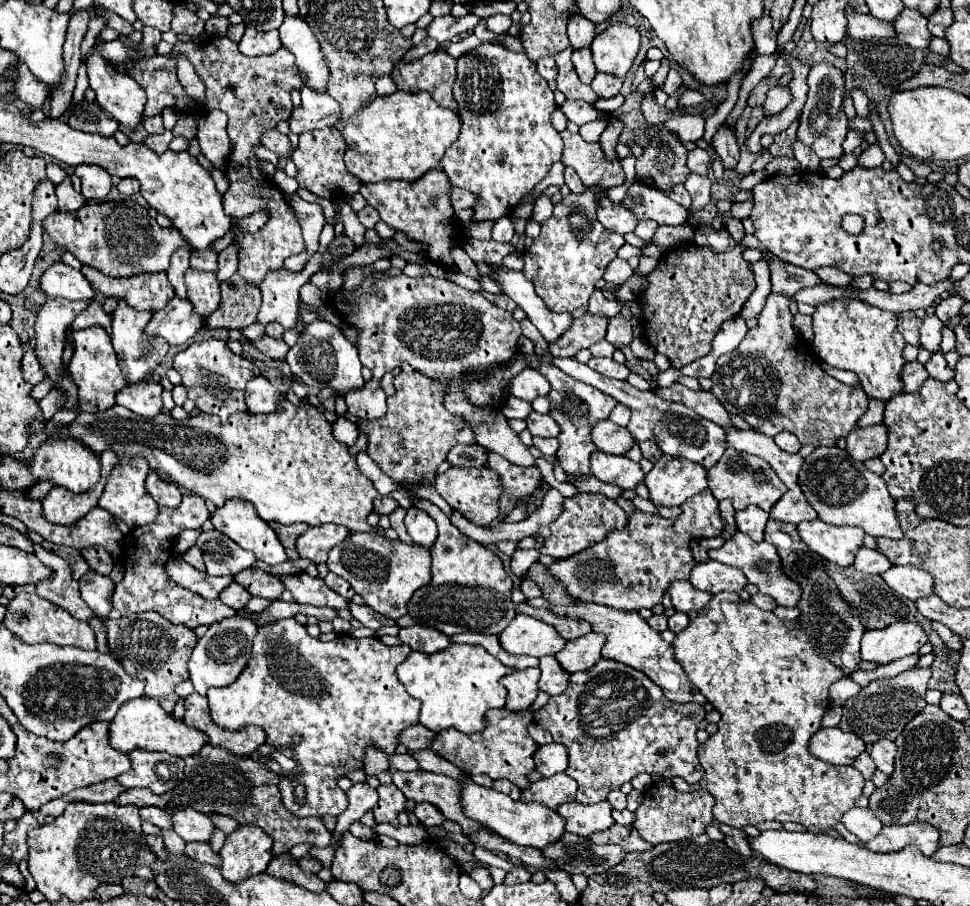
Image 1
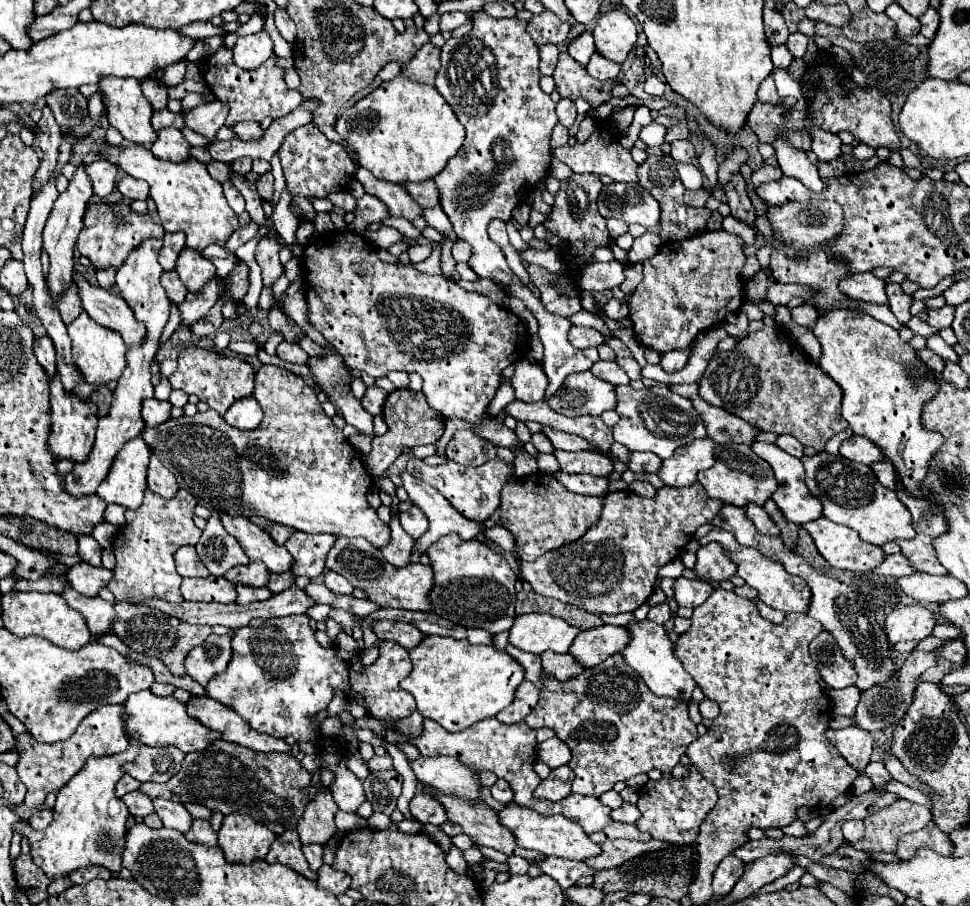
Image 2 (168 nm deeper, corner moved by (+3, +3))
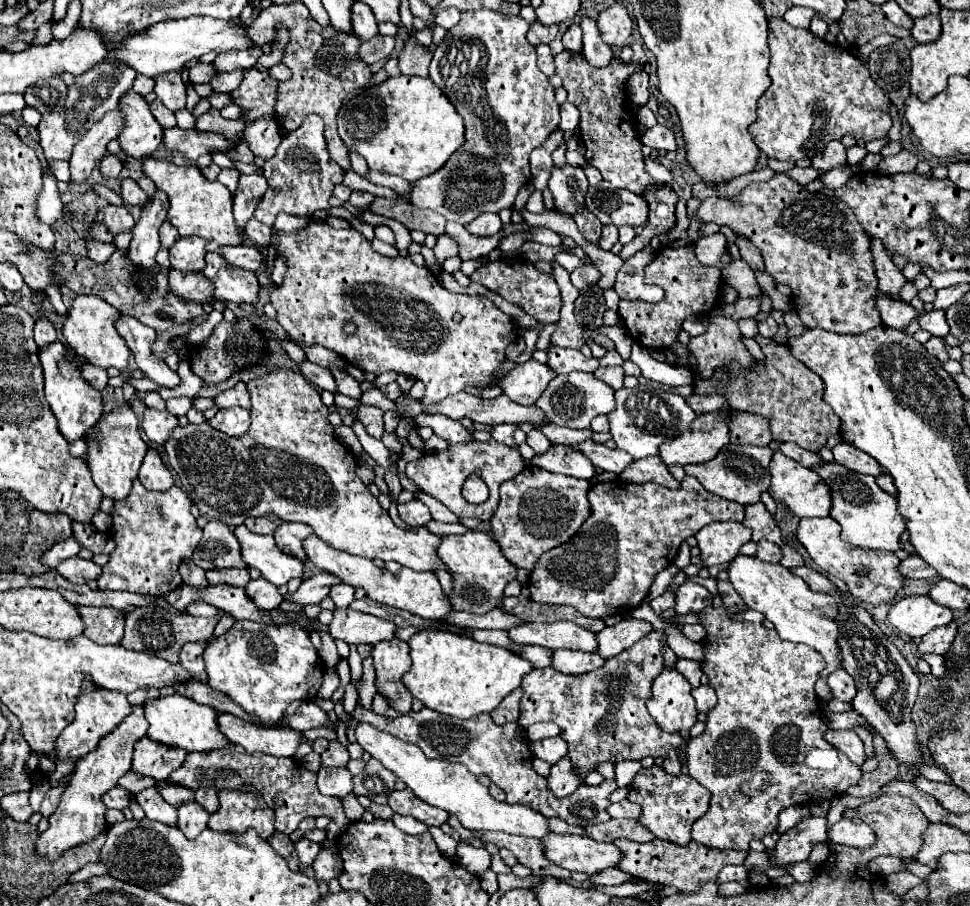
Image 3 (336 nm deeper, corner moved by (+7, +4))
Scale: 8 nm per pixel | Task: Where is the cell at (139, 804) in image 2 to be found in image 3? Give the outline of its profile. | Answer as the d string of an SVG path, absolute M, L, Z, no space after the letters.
M116 785L114 789L110 789L110 791L102 797L102 801L104 801L104 805L106 805L108 809L120 809L120 811L124 811L124 809L130 807L132 795L130 795L126 789L122 789L122 787Z

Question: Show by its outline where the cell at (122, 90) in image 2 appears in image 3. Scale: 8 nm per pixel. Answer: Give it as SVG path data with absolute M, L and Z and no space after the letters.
M130 89L120 99L120 113L124 115L124 127L118 135L118 143L124 153L134 159L150 157L162 141L162 127L152 117L144 97Z

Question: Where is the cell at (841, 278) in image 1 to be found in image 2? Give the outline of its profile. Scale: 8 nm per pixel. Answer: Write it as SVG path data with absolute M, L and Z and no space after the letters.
M872 272L852 274L840 282L840 288L854 300L864 300L872 304L888 304L886 292L884 292L884 280L876 278Z

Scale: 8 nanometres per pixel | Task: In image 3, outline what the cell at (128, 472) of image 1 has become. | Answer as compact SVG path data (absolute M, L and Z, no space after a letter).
M128 405L116 407L114 411L100 417L96 429L92 427L88 431L88 437L90 437L90 473L96 487L102 491L104 497L110 497L114 501L128 497L132 481L138 477L138 469L148 451L148 445L140 437L138 419L134 411Z

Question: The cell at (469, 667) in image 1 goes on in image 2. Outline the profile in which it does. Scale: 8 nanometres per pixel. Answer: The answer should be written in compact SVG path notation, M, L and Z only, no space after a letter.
M424 636L424 640L410 650L412 672L400 682L402 690L410 692L416 698L418 710L424 718L432 718L450 732L460 732L484 718L496 716L514 700L514 692L524 680L524 668L506 652L496 650L494 646L474 646L468 640L454 640L444 636Z

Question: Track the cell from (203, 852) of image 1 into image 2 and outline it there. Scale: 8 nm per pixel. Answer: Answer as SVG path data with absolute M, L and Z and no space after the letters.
M200 818L192 820L192 826L184 836L188 840L192 840L192 842L198 842L198 844L208 844L208 846L216 846L218 844L216 842L216 832L212 830L210 822L208 820L200 820Z

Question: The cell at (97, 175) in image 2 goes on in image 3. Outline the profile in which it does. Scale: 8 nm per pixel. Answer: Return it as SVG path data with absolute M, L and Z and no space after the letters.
M106 155L102 161L100 161L100 173L104 179L116 179L122 171L122 163L116 155Z

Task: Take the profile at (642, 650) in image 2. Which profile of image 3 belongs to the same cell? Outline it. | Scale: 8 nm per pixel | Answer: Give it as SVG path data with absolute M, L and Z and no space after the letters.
M664 667L660 675L652 683L652 699L646 703L648 713L654 717L654 721L664 729L664 731L680 731L682 737L688 741L690 739L690 727L696 723L694 715L694 697L690 695L692 687L688 679L676 669L676 667Z

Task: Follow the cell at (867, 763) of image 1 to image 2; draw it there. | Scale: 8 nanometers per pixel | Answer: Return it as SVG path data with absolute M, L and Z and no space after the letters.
M870 762L864 772L872 778L872 784L874 784L876 790L884 790L886 784L892 782L892 776L890 776L890 772L886 770L886 766L882 762Z

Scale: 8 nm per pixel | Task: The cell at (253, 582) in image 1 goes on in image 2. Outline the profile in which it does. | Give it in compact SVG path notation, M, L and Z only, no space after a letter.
M250 562L246 566L236 566L224 574L234 584L246 586L266 586L268 584L268 570L264 570L262 562Z

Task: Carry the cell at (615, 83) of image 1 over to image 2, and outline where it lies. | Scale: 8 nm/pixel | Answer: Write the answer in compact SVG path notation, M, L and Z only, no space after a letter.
M594 52L592 58L590 58L590 62L588 62L588 66L586 66L586 70L588 70L588 74L594 76L596 80L612 80L612 78L618 76L620 64L616 64L616 62L612 62L612 60L600 56L598 52Z

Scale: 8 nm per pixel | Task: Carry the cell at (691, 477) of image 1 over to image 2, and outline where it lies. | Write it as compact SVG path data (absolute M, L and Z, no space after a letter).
M702 438L696 442L690 442L686 446L680 446L674 456L664 460L664 466L660 470L660 478L674 488L692 486L698 478L700 470L708 470L714 464L714 450L716 442L712 438Z

